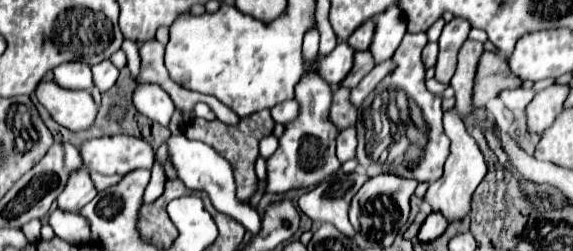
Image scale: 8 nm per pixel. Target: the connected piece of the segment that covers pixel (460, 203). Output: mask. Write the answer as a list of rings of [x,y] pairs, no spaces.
[[[452,112],[444,114],[444,130],[446,130],[446,136],[452,140],[450,158],[444,164],[444,174],[428,186],[428,190],[424,194],[424,202],[430,204],[432,212],[440,212],[448,222],[458,222],[470,212],[472,194],[474,194],[476,186],[482,182],[482,178],[486,176],[486,162],[484,162],[484,156],[482,156],[476,140],[468,134],[468,130],[458,114],[452,114]]]

